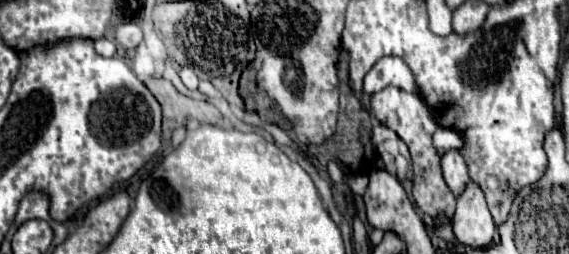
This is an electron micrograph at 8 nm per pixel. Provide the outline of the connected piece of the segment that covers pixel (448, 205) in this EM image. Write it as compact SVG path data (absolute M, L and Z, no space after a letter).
M385 87L379 93L373 93L370 99L370 112L377 117L383 125L387 125L391 131L395 131L405 145L411 151L411 161L413 161L413 197L417 201L417 207L431 217L441 217L445 215L447 219L453 217L455 213L455 197L449 191L443 175L441 175L441 157L437 155L433 143L431 143L431 135L437 129L437 123L429 111L429 107L423 103L423 99L419 95L407 93L403 89L397 87Z

